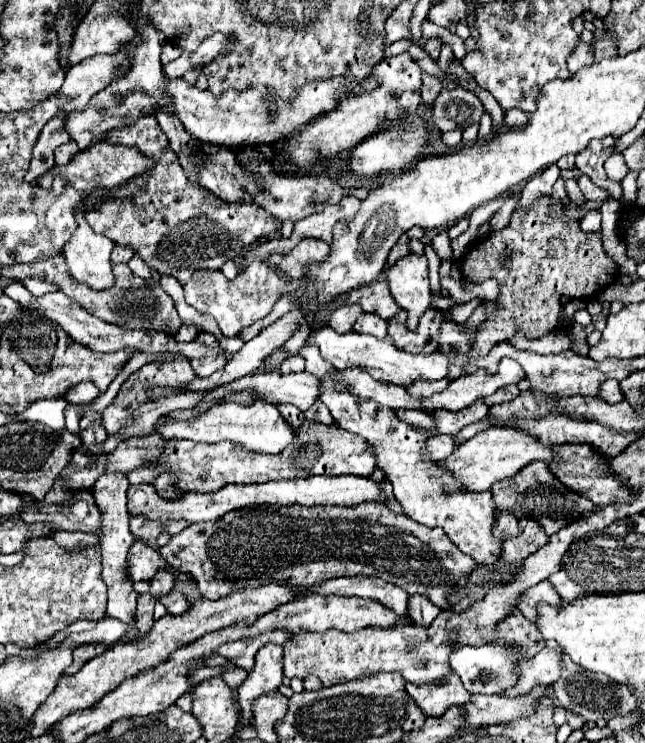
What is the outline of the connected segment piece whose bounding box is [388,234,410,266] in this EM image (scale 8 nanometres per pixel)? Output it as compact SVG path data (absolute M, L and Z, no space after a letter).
M404 234L404 236L396 242L396 246L392 248L392 252L390 252L390 256L388 256L388 266L394 266L394 262L396 262L398 258L406 256L406 254L410 254L410 238Z

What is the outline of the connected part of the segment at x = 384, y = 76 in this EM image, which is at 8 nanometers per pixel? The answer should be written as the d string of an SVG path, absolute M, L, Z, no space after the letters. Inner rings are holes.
M400 54L388 60L382 60L374 70L372 76L380 82L378 88L370 92L362 92L358 96L346 96L338 102L338 106L324 114L318 116L314 122L310 122L302 132L294 134L288 140L288 146L284 150L286 158L300 166L308 168L312 164L320 164L328 158L338 156L340 152L352 148L356 142L364 140L376 130L376 124L386 122L386 120L398 120L398 118L408 118L416 112L420 104L420 86L422 86L422 70L420 66L410 58L410 54Z

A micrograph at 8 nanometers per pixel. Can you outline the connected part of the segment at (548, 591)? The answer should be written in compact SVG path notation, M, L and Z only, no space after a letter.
M542 580L542 584L536 584L534 588L528 588L526 592L522 592L522 600L518 600L518 610L528 618L528 620L536 620L536 606L538 604L552 604L552 606L560 606L562 600L556 594L556 590L552 588L552 584L548 580Z

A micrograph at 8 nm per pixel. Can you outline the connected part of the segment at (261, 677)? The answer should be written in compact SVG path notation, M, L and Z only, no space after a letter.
M266 644L258 650L256 654L256 666L248 674L248 678L242 682L238 688L240 692L240 706L242 706L242 716L244 722L250 724L252 720L252 702L260 694L274 692L282 684L284 672L282 672L282 646L276 644Z

